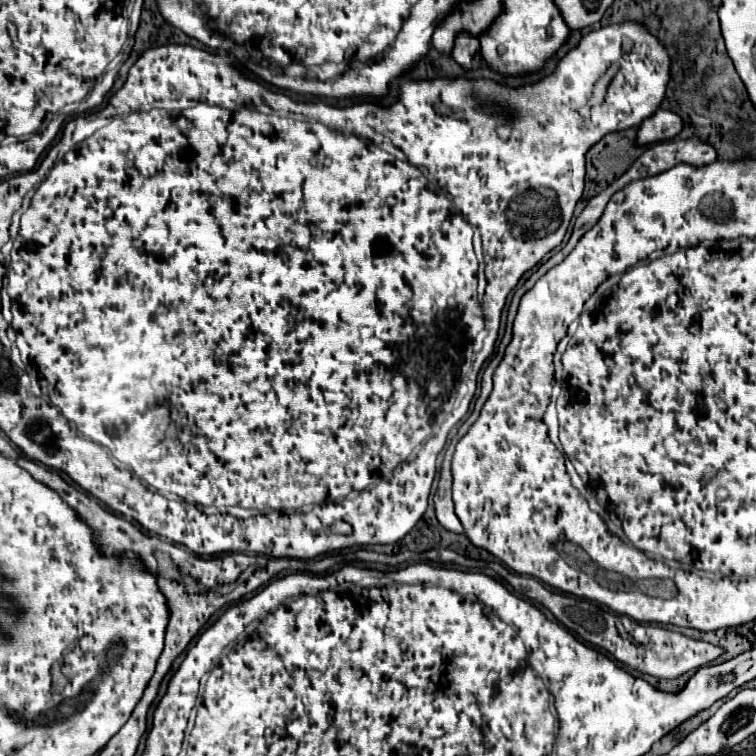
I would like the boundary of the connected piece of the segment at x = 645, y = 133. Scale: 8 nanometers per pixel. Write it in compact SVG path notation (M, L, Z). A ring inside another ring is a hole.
M658 109L654 115L642 121L638 131L638 143L648 145L656 141L668 141L674 139L682 131L682 117L676 113L670 113L666 109Z

